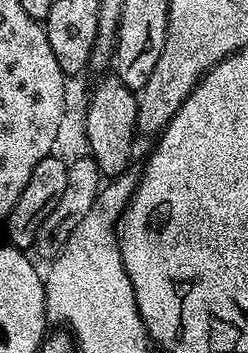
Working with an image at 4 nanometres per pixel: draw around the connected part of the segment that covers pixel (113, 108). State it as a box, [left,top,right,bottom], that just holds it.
[85,77,139,177]

